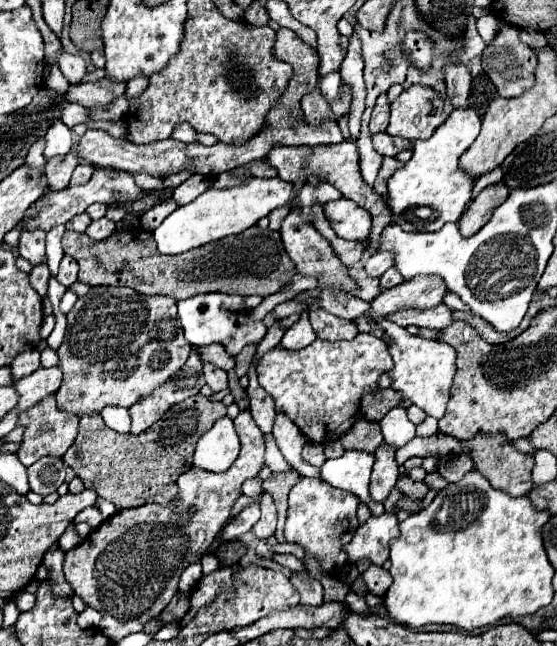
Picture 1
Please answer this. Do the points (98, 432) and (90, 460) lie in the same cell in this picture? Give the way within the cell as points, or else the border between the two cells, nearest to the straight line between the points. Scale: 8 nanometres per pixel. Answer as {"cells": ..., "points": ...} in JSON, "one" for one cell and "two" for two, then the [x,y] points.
{"cells":"one","points":[[98,448]]}

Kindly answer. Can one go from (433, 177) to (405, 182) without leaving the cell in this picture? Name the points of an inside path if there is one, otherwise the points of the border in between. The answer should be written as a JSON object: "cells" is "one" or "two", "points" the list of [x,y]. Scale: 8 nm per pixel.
{"cells":"one","points":[[415,180]]}

